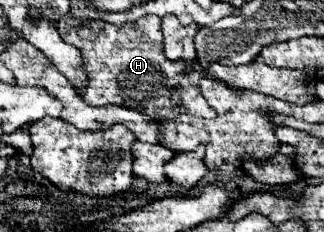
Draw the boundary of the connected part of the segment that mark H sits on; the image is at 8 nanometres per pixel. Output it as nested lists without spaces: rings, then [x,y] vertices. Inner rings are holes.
[[[145,16],[141,20],[135,22],[125,22],[121,26],[109,24],[109,22],[101,22],[101,28],[97,32],[93,32],[97,38],[97,46],[95,50],[105,50],[105,64],[101,62],[87,62],[85,58],[85,72],[89,74],[89,86],[85,90],[85,94],[81,94],[83,102],[87,102],[89,106],[125,106],[125,108],[133,108],[139,110],[155,120],[173,120],[177,118],[177,114],[193,114],[193,116],[201,116],[201,118],[215,118],[215,110],[207,104],[207,100],[203,98],[201,90],[199,90],[199,80],[203,78],[203,74],[195,68],[187,68],[185,62],[181,60],[167,60],[163,54],[163,34],[161,34],[161,18],[157,16]],[[173,90],[183,90],[183,106],[175,108],[171,104],[171,92]]]

